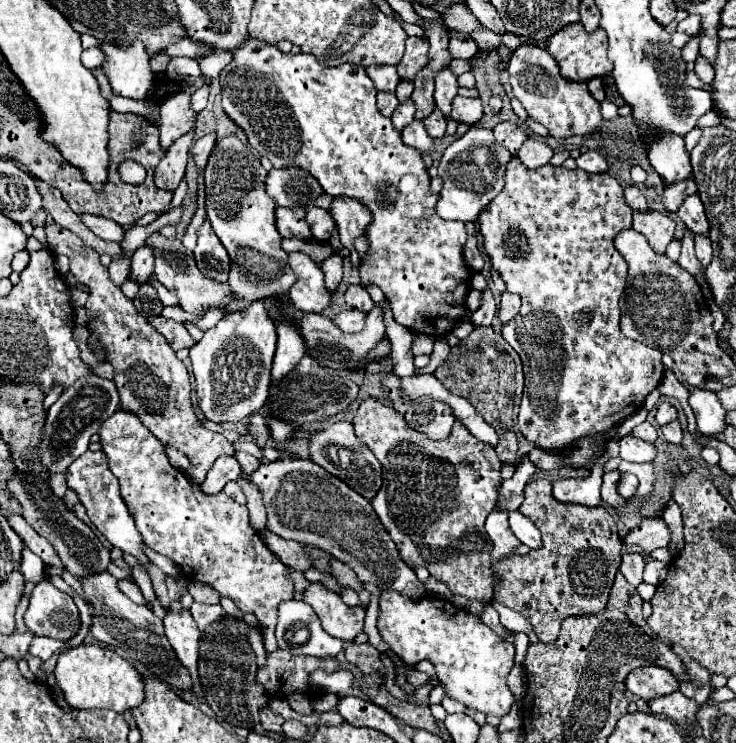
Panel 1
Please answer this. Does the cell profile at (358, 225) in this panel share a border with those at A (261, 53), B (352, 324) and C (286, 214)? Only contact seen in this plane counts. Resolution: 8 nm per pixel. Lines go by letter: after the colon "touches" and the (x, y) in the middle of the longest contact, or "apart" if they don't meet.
A: touches (363, 204)
B: apart
C: apart

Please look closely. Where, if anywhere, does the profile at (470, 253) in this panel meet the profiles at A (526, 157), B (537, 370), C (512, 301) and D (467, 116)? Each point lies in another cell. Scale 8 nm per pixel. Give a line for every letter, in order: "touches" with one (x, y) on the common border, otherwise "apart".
A: apart
B: touches (480, 244)
C: apart
D: apart

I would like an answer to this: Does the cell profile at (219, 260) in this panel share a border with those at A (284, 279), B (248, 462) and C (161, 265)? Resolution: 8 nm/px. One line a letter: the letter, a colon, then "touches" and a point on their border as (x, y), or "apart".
A: touches (222, 245)
B: apart
C: touches (203, 273)

